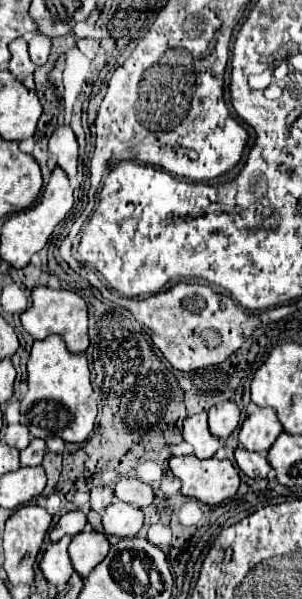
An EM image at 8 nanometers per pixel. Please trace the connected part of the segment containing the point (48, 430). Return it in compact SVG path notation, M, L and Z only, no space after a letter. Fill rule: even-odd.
M50 335L34 341L28 359L28 393L22 397L20 423L30 429L32 437L60 437L68 443L86 441L96 421L96 401L92 399L90 369L86 355L74 355L66 349L62 335Z

